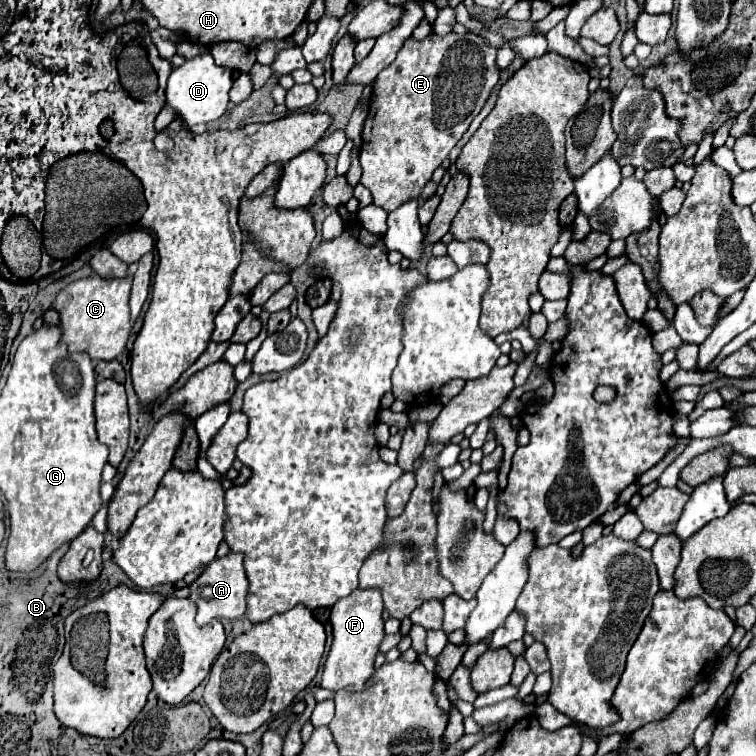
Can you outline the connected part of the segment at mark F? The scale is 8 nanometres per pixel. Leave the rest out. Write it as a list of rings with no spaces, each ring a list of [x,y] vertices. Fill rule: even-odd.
[[[377,588],[371,590],[353,590],[349,598],[341,598],[331,608],[331,624],[333,624],[333,644],[329,650],[329,656],[323,666],[323,678],[321,688],[327,690],[351,690],[361,692],[369,678],[373,676],[375,668],[375,656],[379,652],[379,644],[385,636],[383,632],[383,600],[381,592]]]

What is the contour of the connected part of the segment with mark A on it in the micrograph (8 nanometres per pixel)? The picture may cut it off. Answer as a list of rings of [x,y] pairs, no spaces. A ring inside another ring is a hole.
[[[229,552],[223,558],[217,558],[213,562],[207,564],[205,572],[189,586],[191,588],[191,600],[197,604],[197,624],[203,626],[209,620],[217,618],[217,620],[239,620],[245,616],[247,610],[247,590],[249,590],[249,580],[243,568],[243,554],[235,554]]]

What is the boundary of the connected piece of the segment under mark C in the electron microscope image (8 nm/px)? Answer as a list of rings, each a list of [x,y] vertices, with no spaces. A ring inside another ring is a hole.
[[[97,274],[89,278],[81,278],[71,282],[63,288],[55,302],[51,304],[53,310],[59,312],[61,320],[61,342],[67,344],[69,352],[85,352],[91,360],[115,360],[123,350],[131,334],[131,320],[129,320],[129,290],[131,278],[121,280],[105,280]]]

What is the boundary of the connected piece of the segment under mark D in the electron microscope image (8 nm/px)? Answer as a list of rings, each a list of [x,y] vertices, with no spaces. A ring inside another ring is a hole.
[[[203,54],[203,56],[197,56],[193,60],[187,60],[183,66],[175,68],[169,76],[167,90],[165,90],[167,100],[165,100],[165,106],[155,120],[155,130],[159,132],[159,130],[167,128],[177,118],[183,122],[185,128],[221,118],[229,106],[231,84],[233,84],[231,70],[217,66],[211,54]]]

